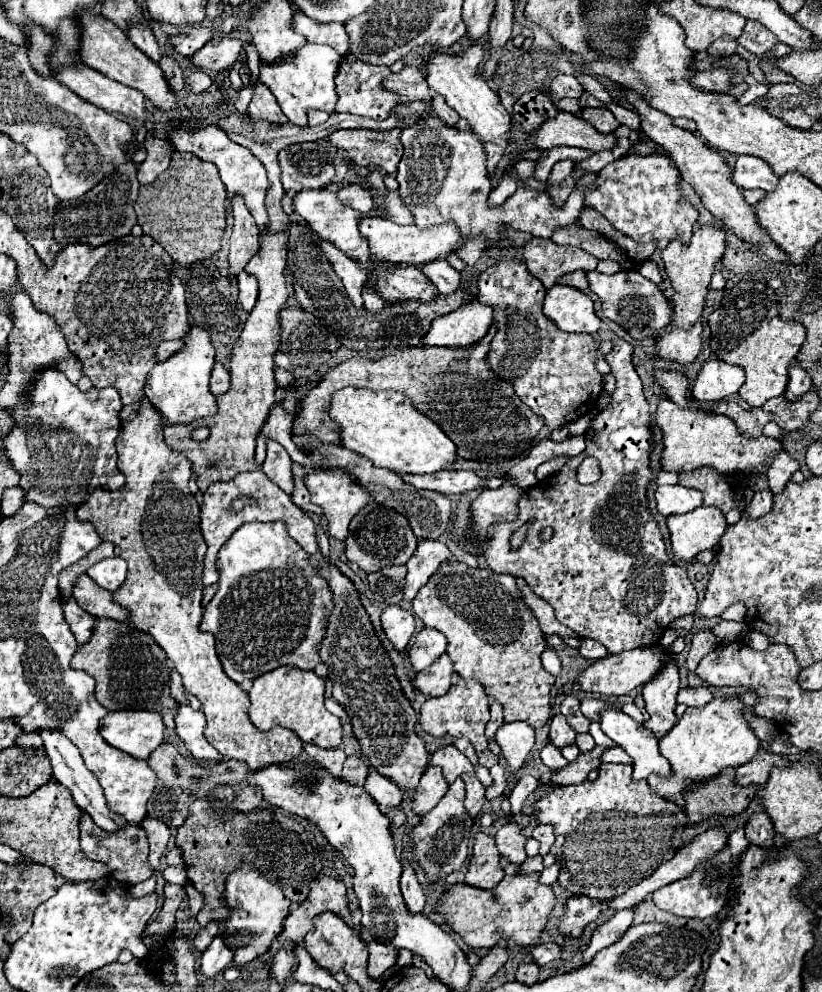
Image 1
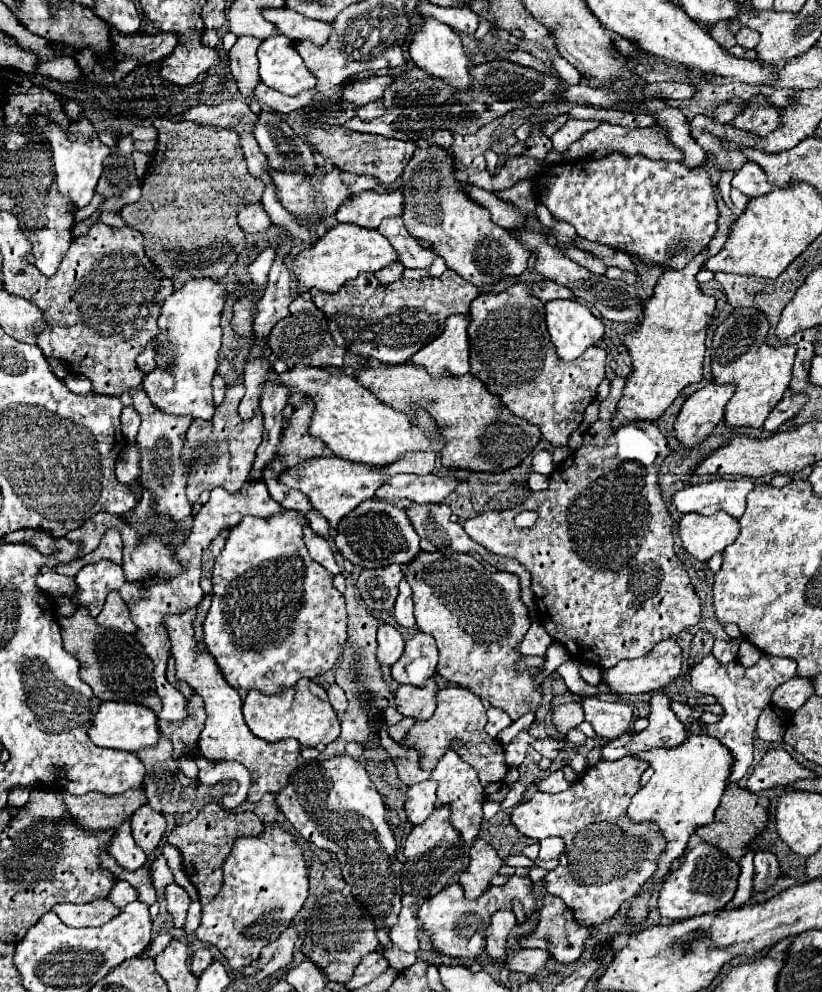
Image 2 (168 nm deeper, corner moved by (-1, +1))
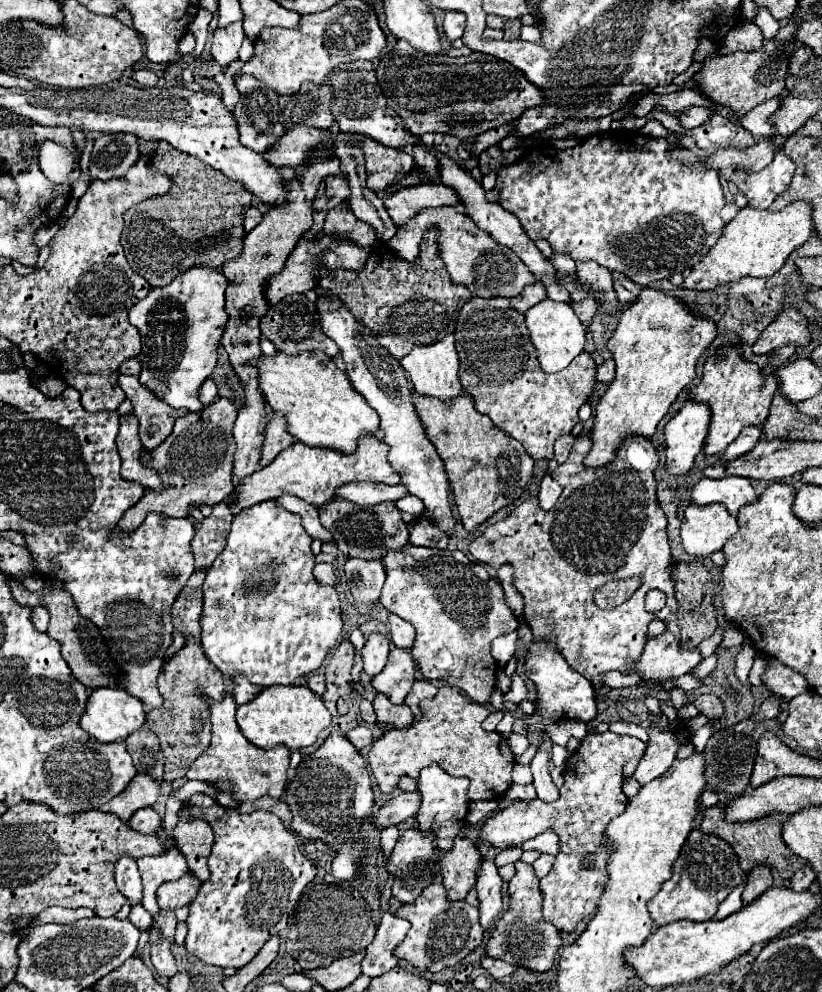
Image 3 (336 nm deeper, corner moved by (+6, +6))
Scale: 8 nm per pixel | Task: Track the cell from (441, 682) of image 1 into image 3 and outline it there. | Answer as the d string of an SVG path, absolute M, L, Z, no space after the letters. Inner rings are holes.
M376 694L374 710L376 710L378 722L386 722L386 724L392 724L396 728L408 728L414 720L412 710L408 708L406 702L394 704L386 694Z

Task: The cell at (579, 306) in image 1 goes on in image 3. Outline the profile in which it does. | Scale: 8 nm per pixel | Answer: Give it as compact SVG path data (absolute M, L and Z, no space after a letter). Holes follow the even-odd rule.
M550 298L538 302L526 312L526 326L530 330L532 344L536 344L536 350L538 350L538 362L546 372L558 372L566 368L574 360L574 356L584 350L586 326L576 316L572 306L564 302L554 302Z

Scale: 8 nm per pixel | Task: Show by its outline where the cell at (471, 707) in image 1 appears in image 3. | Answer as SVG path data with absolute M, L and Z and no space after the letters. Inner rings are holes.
M440 686L434 698L424 698L420 702L422 718L410 728L384 732L368 752L368 764L376 776L378 788L382 792L392 792L398 786L398 776L406 774L418 778L418 772L432 762L440 764L452 776L470 778L468 800L490 800L502 798L512 784L514 754L508 748L506 738L498 732L482 730L482 720L490 710L482 704L472 702L460 690L452 686ZM504 746L504 756L502 756Z

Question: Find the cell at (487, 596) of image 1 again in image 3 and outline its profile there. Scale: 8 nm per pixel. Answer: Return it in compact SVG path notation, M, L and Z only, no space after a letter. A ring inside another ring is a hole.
M404 546L402 552L390 552L382 558L388 568L388 580L382 588L382 606L408 620L416 628L414 640L414 660L418 662L426 680L438 680L448 686L462 690L470 700L490 708L490 698L496 688L496 662L490 654L492 640L518 628L518 620L504 602L504 592L490 574L490 566L482 562L472 562L460 550L432 550L420 546Z

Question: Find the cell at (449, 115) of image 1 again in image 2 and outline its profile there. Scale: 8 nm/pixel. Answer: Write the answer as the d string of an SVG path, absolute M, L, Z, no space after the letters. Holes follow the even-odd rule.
M439 129L439 131L435 131L435 133L433 133L433 145L443 147L443 149L449 149L449 147L453 145L453 135L451 135L449 131Z

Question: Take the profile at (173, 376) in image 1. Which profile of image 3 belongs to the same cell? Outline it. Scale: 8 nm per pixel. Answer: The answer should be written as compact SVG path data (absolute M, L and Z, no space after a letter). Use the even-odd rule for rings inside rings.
M192 268L176 276L164 288L152 288L150 294L130 308L130 322L140 330L142 362L140 382L160 400L174 408L200 412L204 404L198 398L200 386L216 366L216 348L224 332L228 314L224 310L224 290L228 286L222 270Z

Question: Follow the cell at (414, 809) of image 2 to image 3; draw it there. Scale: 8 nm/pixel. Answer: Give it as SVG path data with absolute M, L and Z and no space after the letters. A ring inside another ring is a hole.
M420 790L400 792L396 798L388 800L380 808L380 814L376 816L376 824L380 828L386 828L390 824L400 824L408 818L414 818L418 810L420 810Z

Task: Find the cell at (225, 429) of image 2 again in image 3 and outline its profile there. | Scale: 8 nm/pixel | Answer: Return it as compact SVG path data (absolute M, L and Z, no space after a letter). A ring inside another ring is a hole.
M216 398L210 406L206 406L200 414L186 414L176 420L172 434L152 452L142 450L142 464L156 470L160 480L164 482L162 490L144 490L144 496L134 504L120 522L116 524L116 534L132 534L150 512L158 512L164 516L184 518L188 516L190 504L218 504L232 492L232 464L236 442L232 436L232 424L236 420L236 406L228 398Z

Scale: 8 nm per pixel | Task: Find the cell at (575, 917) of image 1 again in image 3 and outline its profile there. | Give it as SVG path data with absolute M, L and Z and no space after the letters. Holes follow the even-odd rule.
M520 860L514 866L516 866L516 876L510 880L510 888L508 888L510 908L496 922L496 928L492 930L486 946L486 954L516 966L544 972L554 966L554 956L562 946L562 932L556 930L556 926L538 918L538 906L542 902L542 894L538 890L538 878L534 874L534 868Z

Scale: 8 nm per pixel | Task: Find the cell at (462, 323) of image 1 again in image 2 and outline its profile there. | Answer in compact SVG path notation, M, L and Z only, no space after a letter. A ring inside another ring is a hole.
M453 315L445 323L445 331L433 343L411 357L411 363L423 367L431 377L463 377L469 373L469 339L467 317Z

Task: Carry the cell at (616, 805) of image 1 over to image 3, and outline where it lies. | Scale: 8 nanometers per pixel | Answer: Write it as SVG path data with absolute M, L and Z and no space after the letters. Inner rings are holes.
M614 732L588 734L582 740L582 746L566 762L566 782L560 788L560 798L556 802L542 802L540 798L518 800L490 816L482 826L480 838L498 848L518 846L548 828L560 836L556 862L550 874L540 880L540 890L544 896L542 918L562 932L572 932L578 922L590 918L598 910L600 896L608 884L606 862L610 850L606 842L606 826L616 814L624 812L622 766L630 758L642 758L644 746L646 744L638 738Z

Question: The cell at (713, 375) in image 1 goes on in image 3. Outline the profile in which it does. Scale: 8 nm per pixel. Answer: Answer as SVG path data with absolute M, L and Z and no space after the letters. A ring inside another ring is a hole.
M688 400L664 428L666 436L666 470L686 474L696 454L702 450L710 426L710 406Z

